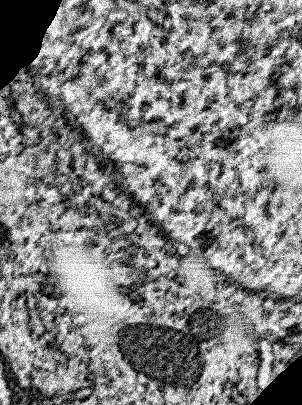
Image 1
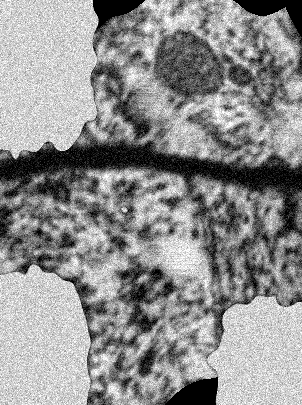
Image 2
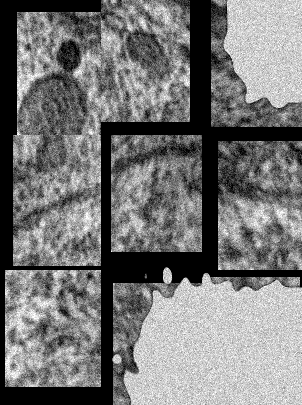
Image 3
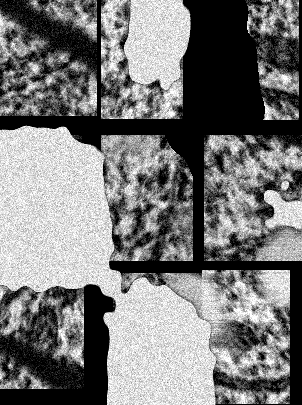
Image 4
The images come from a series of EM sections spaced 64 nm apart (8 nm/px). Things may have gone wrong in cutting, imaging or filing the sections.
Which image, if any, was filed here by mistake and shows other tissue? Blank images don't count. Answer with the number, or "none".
none

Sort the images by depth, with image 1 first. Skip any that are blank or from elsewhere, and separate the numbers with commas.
1, 4, 3, 2

